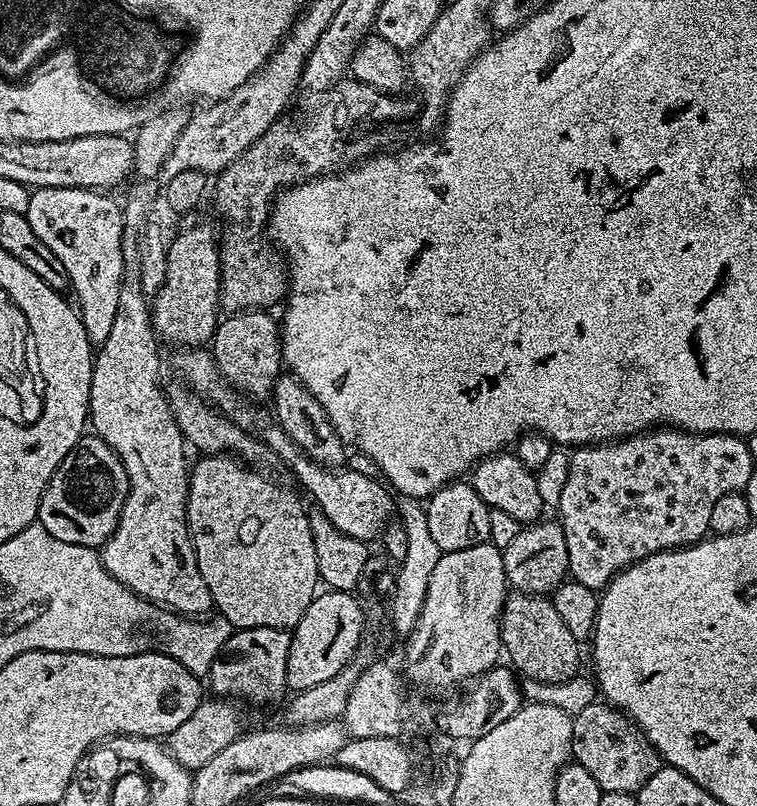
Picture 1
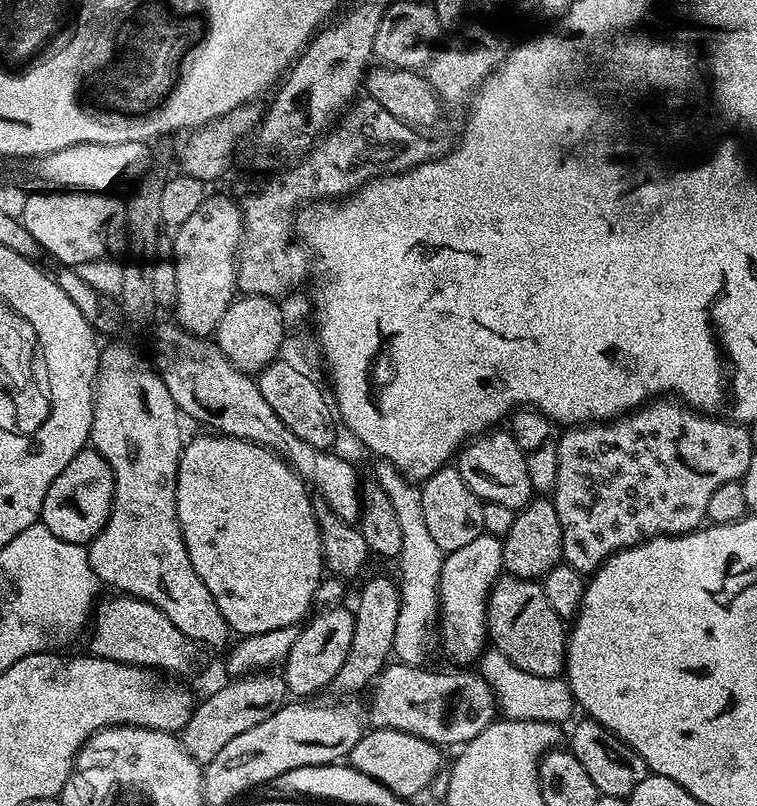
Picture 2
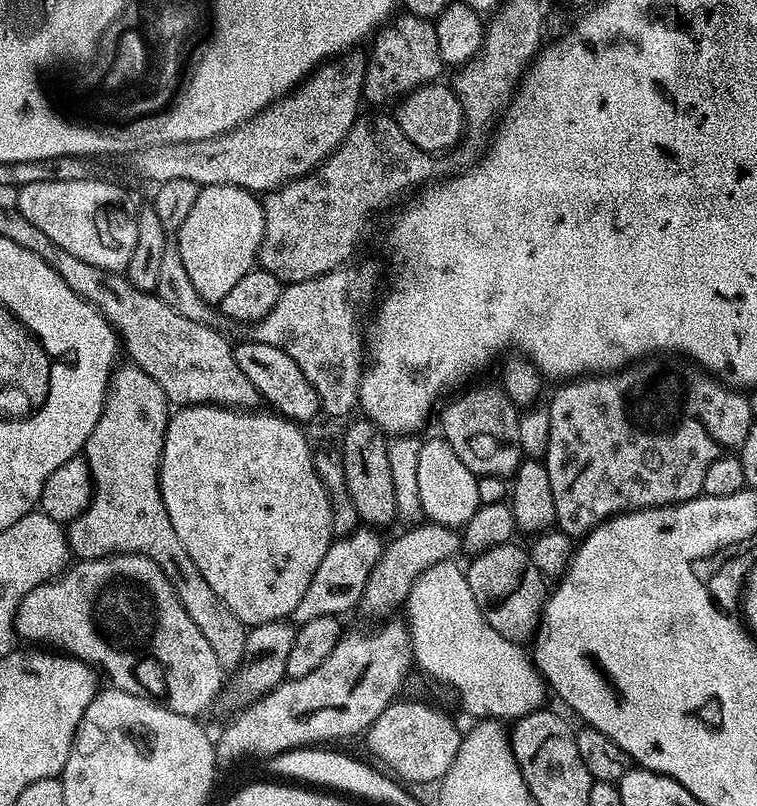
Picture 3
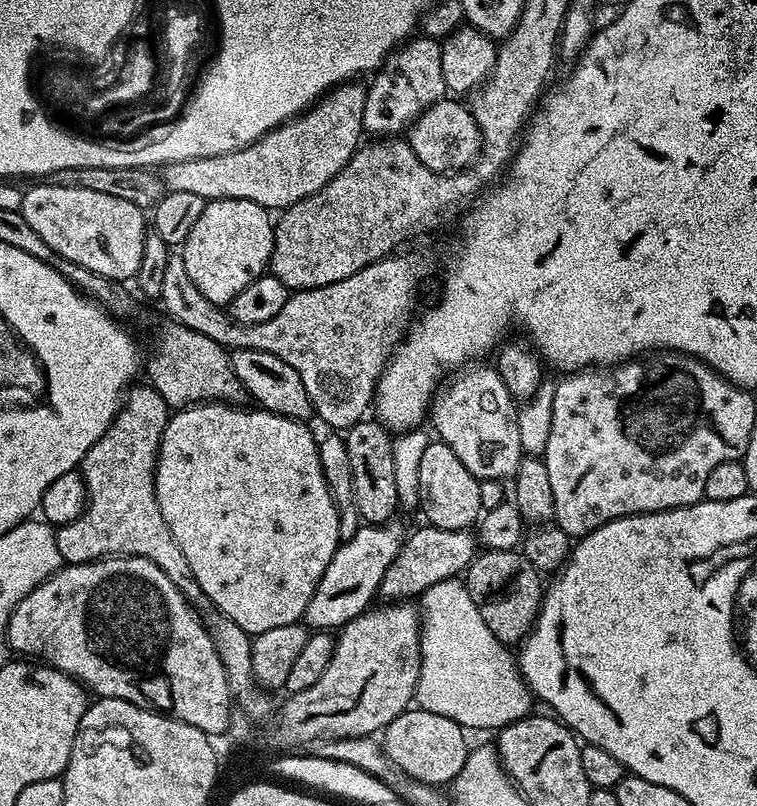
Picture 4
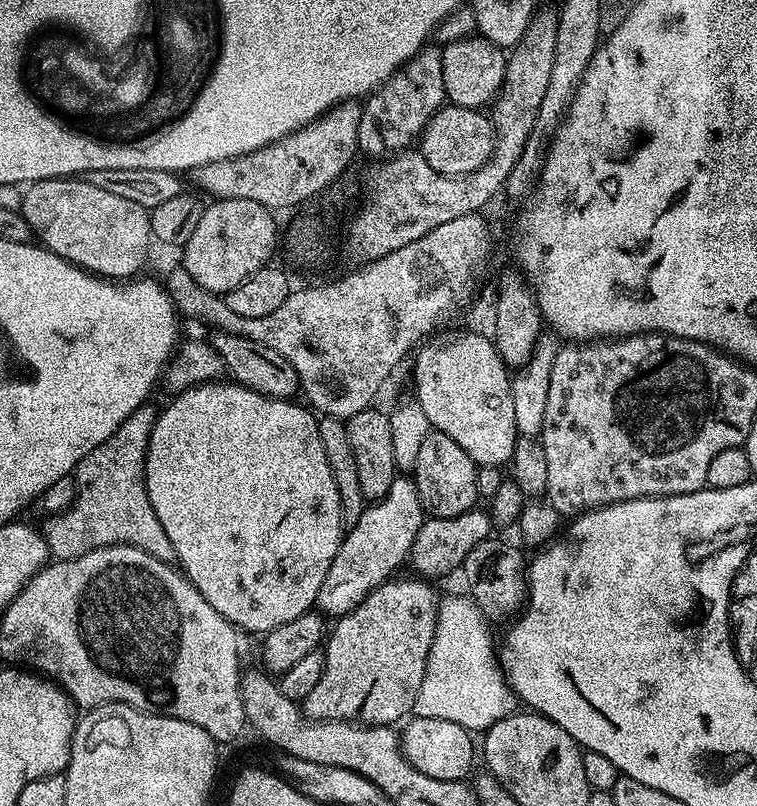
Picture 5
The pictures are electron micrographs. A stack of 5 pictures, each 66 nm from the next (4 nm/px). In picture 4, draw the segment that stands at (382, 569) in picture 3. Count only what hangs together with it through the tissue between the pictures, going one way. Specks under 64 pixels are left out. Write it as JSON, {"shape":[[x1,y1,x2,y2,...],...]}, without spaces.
{"shape":[[423,527,417,532,407,533,395,560,386,567,378,591,380,596,385,596,385,601,404,602,412,598,408,596,419,597,434,581,446,580,463,573,477,555,478,544,474,536,471,536,471,531,455,532,445,528]]}

